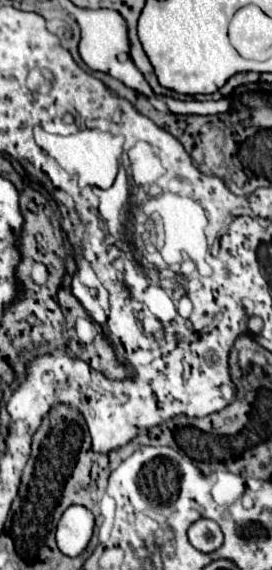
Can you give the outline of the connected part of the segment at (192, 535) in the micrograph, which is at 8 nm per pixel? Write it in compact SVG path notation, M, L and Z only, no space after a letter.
M201 518L189 528L189 542L203 554L211 554L221 548L223 544L223 532L217 526L217 522Z

